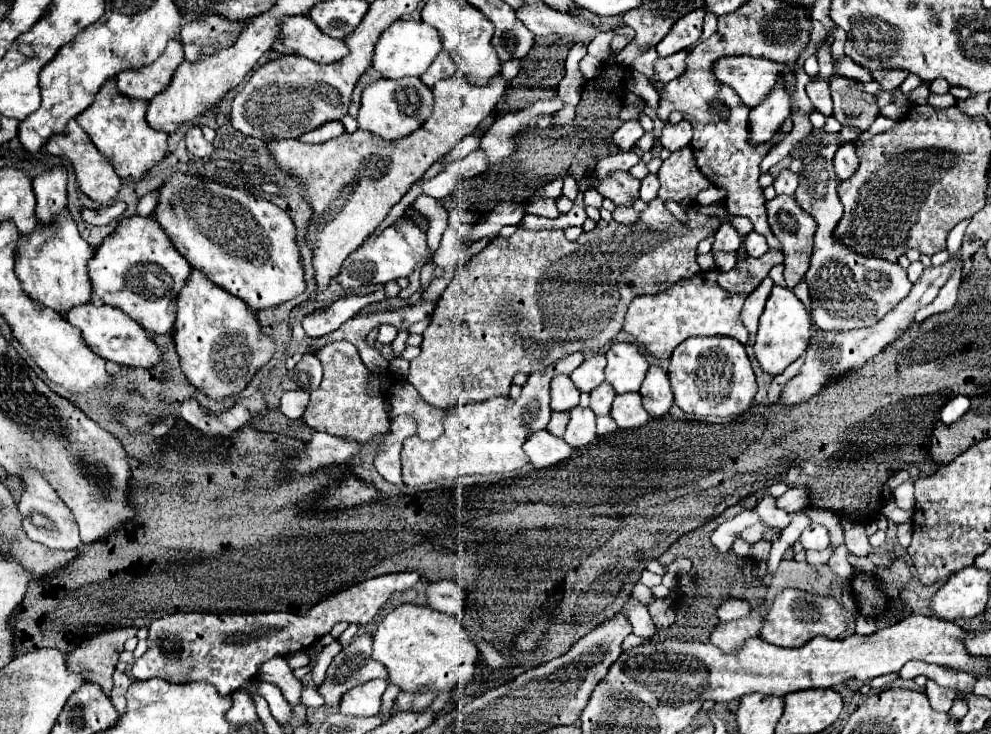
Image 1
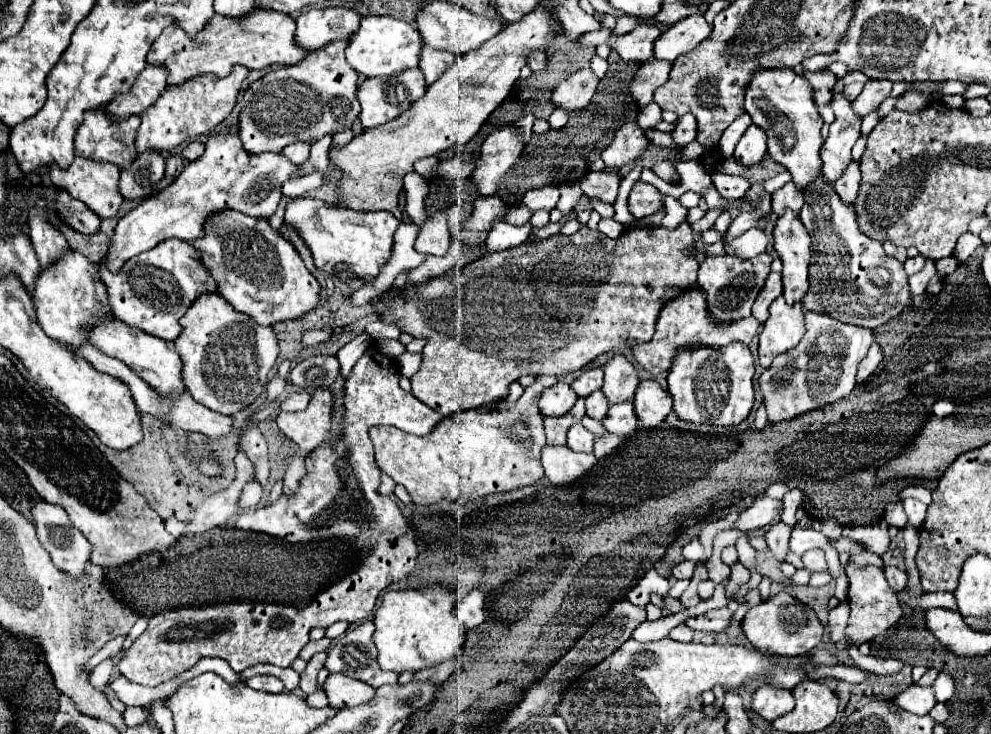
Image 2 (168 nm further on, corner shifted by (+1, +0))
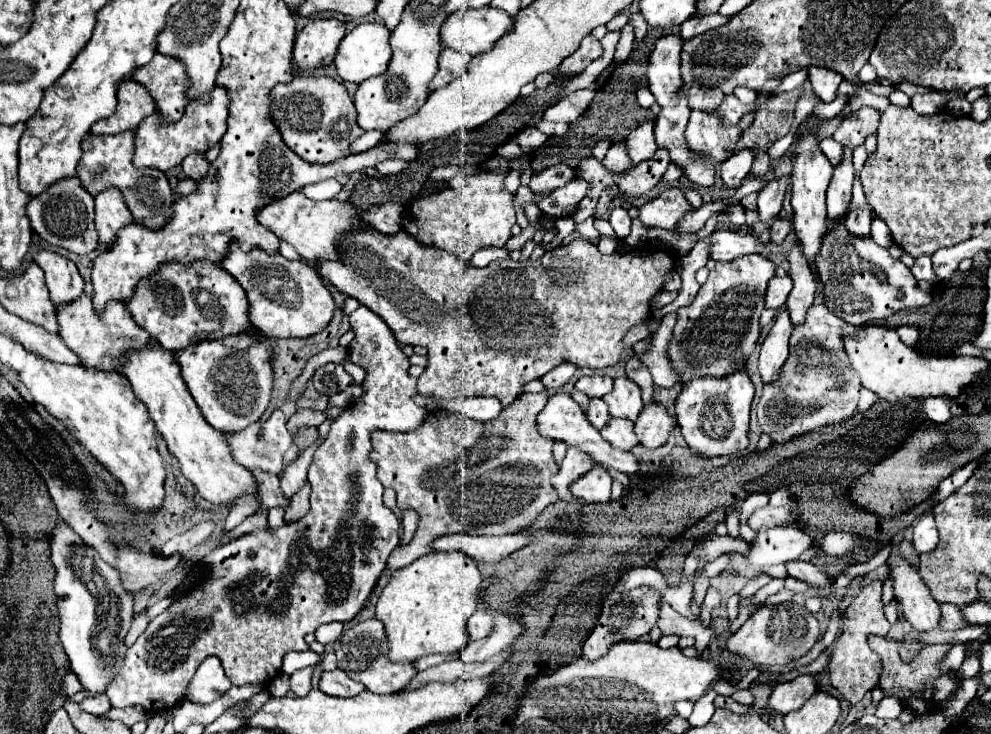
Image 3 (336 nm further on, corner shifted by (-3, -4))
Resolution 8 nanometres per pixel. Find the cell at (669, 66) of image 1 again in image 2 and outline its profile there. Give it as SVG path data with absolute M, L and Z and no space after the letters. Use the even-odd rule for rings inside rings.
M655 59L651 63L643 63L641 69L635 73L635 79L629 85L629 93L633 101L639 107L649 105L653 101L653 91L669 79L669 71L671 71L671 63L667 61Z

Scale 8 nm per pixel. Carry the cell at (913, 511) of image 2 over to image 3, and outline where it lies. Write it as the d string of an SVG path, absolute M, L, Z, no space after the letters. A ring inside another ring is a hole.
M931 511L923 513L915 527L913 527L913 545L917 549L917 553L927 553L931 549L935 549L939 543L939 535L937 535L937 527L935 527L935 517Z

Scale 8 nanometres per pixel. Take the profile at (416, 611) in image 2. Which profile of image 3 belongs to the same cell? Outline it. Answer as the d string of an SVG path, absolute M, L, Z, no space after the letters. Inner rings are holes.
M461 551L429 553L395 571L375 607L377 619L385 625L389 659L413 663L435 653L463 651L469 643L467 621L477 609L479 585L477 563Z

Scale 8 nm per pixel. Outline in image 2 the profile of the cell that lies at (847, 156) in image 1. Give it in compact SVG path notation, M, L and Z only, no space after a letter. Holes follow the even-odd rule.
M853 161L843 177L835 183L835 191L839 193L841 201L847 203L847 205L853 205L855 199L857 199L857 193L859 193L859 183L861 183L861 173L859 173L859 165Z

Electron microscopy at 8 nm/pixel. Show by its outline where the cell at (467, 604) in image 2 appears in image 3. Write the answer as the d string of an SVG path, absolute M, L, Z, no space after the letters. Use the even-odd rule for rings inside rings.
M477 609L473 613L473 617L469 619L469 637L471 637L471 641L487 637L491 633L493 625L495 625L493 615L489 611L485 611L485 609Z

